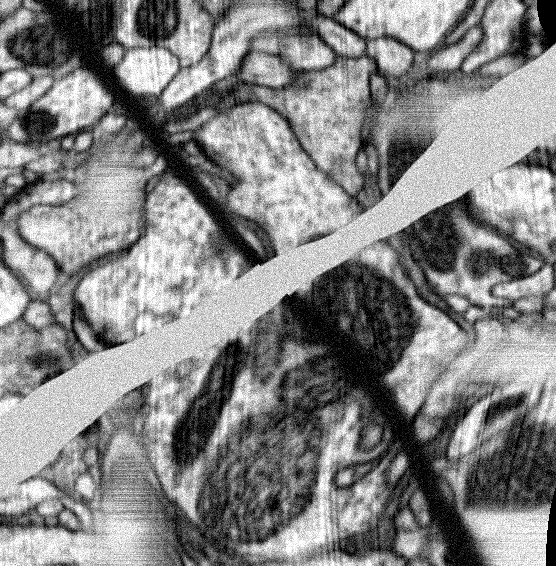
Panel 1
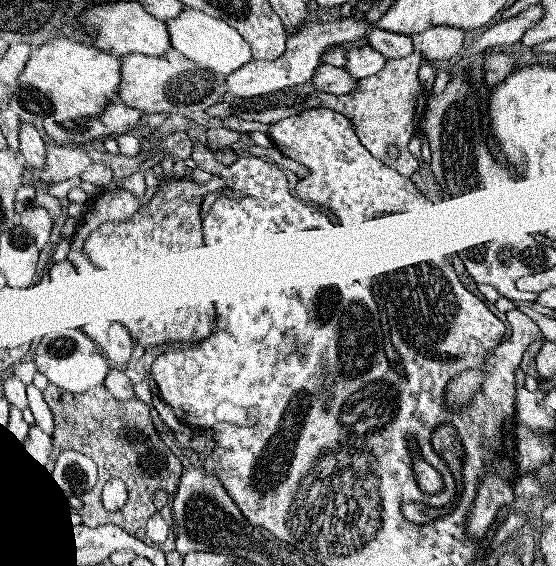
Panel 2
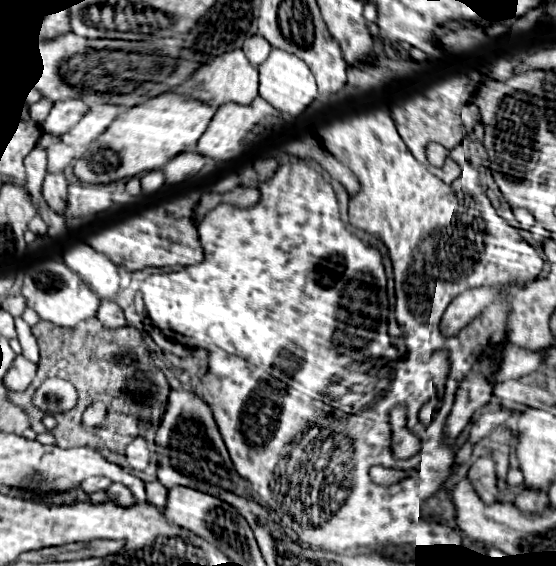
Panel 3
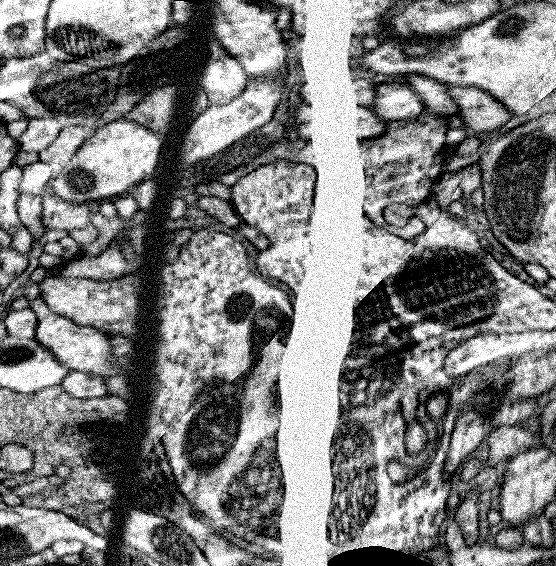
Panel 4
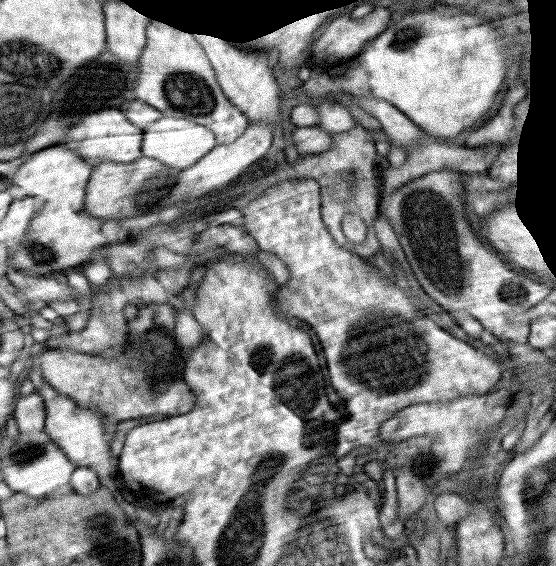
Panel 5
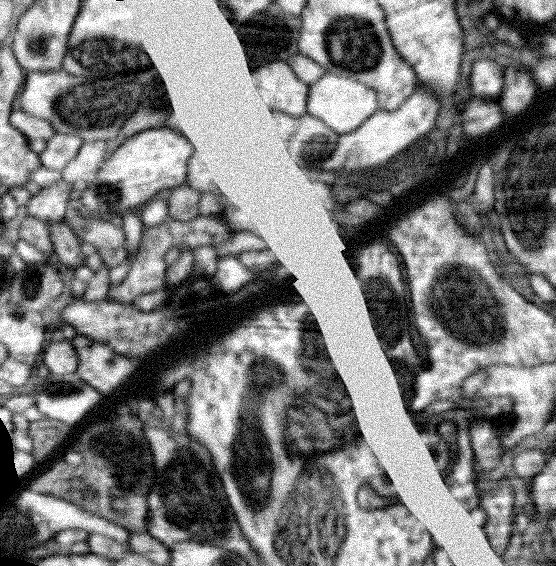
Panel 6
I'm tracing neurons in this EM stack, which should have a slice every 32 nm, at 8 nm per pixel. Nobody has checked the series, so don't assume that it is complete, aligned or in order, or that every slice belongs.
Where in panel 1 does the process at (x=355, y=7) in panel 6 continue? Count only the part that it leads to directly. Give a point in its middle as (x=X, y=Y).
(x=153, y=8)

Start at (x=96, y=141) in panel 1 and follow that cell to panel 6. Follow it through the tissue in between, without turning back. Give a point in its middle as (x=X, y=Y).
(x=183, y=204)

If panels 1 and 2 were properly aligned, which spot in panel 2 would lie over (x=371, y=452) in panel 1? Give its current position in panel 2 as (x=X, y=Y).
(x=434, y=496)

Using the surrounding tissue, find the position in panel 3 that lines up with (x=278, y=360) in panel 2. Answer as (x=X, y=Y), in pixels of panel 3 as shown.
(x=272, y=302)

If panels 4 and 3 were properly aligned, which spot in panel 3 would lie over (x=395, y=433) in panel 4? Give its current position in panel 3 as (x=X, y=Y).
(x=380, y=441)

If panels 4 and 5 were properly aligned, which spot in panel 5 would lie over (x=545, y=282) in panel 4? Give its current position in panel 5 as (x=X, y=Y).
(x=481, y=338)

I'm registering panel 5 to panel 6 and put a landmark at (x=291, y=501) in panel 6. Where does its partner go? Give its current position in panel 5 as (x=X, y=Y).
(x=286, y=559)

